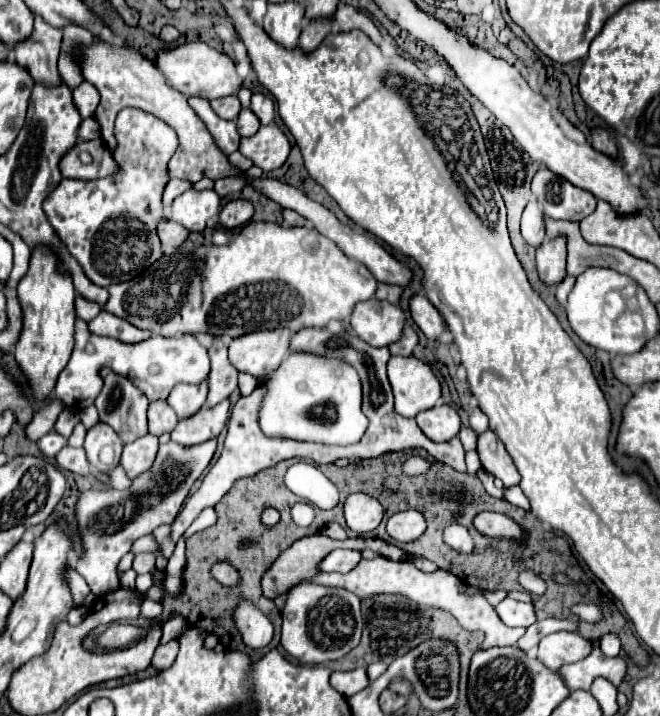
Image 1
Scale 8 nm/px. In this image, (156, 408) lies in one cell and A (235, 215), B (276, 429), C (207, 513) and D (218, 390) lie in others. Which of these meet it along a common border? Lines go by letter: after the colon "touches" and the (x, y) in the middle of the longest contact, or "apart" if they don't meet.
A: apart
B: apart
C: apart
D: apart

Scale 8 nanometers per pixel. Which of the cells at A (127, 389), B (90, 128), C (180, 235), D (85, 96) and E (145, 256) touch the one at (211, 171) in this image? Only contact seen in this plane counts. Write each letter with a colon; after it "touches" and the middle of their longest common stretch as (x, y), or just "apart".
A: apart
B: touches (98, 124)
C: apart
D: touches (97, 91)
E: touches (155, 117)

